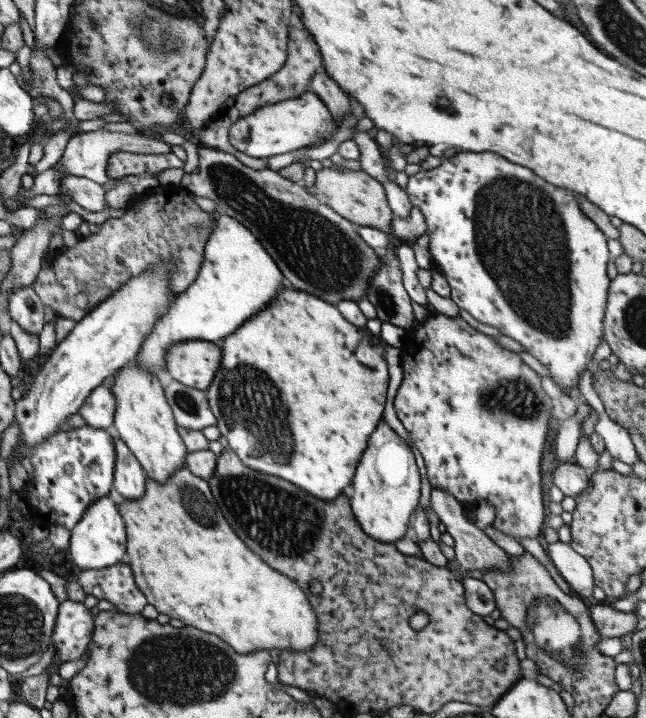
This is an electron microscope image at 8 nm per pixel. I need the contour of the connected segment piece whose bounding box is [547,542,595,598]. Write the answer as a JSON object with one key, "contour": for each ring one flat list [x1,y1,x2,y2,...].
{"contour":[[553,542,547,546,547,556,555,564,561,578,569,584,573,594,577,594,579,598,593,596,595,588,593,570,581,554,577,554,569,544]]}

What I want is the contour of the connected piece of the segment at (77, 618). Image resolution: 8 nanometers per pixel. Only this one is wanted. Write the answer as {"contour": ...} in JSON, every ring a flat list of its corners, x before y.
{"contour":[[67,600,59,604,53,642,55,644,55,660,63,664,65,660,79,660,85,654,87,644,93,636,95,618,83,606,83,602]]}

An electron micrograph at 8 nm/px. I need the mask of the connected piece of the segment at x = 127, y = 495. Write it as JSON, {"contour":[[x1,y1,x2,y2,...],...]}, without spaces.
{"contour":[[115,436,115,472,113,488,123,500,139,500,147,490,147,476,137,464,137,458,131,454,127,444]]}

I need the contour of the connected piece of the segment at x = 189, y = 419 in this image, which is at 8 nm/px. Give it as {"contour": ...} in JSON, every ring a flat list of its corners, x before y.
{"contour":[[177,380,167,382,163,392,173,412,177,428,201,432,205,426,217,426,217,418,209,408,209,400,205,392,197,388,189,388]]}

